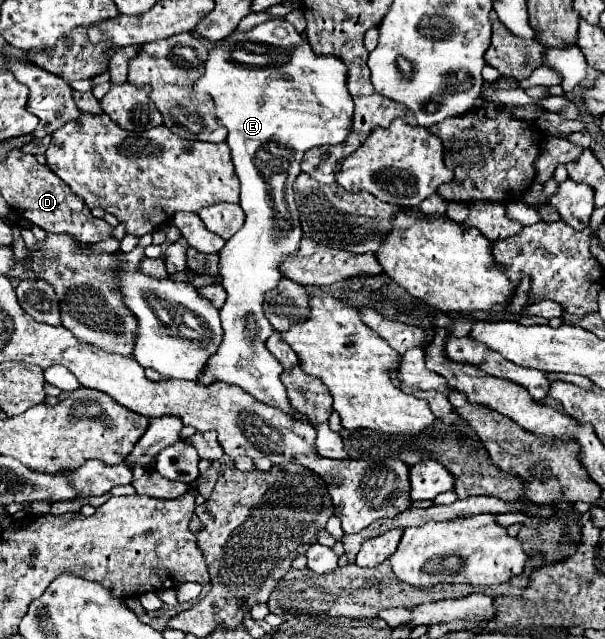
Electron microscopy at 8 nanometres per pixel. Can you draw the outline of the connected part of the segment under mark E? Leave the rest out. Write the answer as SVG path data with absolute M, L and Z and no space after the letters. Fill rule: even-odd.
M269 20L247 32L233 32L225 38L225 46L211 48L205 62L205 74L193 86L213 98L217 120L229 132L227 144L231 148L231 160L241 184L239 204L245 212L243 228L235 232L219 252L223 288L227 290L227 302L221 308L223 342L219 344L215 356L207 360L207 370L201 372L197 382L203 386L211 386L215 382L239 386L247 394L255 396L255 400L277 406L293 416L295 410L291 408L285 386L279 380L283 366L265 346L267 338L273 334L273 326L263 316L261 302L265 292L273 290L283 278L279 272L279 262L293 256L303 238L299 212L293 202L293 180L299 176L299 164L305 150L313 146L341 144L351 130L353 100L347 92L347 68L337 58L333 58L333 62L319 62L319 58L311 52L309 42L297 34L287 20Z

